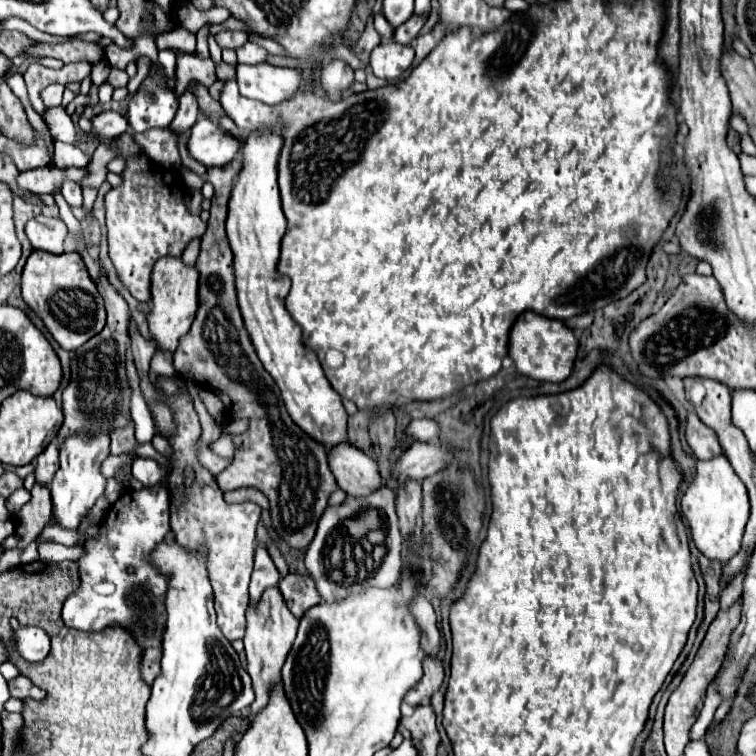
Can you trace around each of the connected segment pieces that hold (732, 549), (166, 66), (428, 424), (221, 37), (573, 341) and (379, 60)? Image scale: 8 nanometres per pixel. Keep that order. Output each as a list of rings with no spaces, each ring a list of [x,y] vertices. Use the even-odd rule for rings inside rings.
[[[724,455],[712,457],[710,461],[696,461],[692,479],[694,481],[686,487],[680,499],[682,513],[688,519],[692,539],[702,555],[726,563],[740,551],[740,541],[744,535],[744,527],[748,523],[750,505],[746,487],[738,479],[738,475],[734,473],[732,465]]]
[[[172,49],[160,51],[158,61],[160,61],[162,69],[164,69],[164,75],[166,75],[166,77],[172,77],[172,75],[174,75],[174,69],[176,69],[176,55],[174,55],[174,51],[172,51]]]
[[[412,419],[406,433],[416,441],[432,441],[440,435],[440,423],[434,419]]]
[[[220,31],[216,35],[216,41],[220,47],[228,47],[228,49],[238,49],[242,43],[248,41],[248,35],[244,31]]]
[[[524,311],[512,327],[508,355],[514,359],[516,369],[522,375],[528,375],[538,381],[560,383],[572,373],[576,353],[578,353],[578,339],[574,331],[560,319],[548,319],[534,311]]]
[[[380,43],[370,55],[370,67],[376,77],[394,81],[402,77],[414,61],[414,49],[410,45]]]

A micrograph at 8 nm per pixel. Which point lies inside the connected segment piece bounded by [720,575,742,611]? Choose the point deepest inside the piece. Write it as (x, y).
(732, 594)

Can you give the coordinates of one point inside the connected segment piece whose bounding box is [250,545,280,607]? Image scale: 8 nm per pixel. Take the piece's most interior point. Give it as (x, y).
(265, 575)

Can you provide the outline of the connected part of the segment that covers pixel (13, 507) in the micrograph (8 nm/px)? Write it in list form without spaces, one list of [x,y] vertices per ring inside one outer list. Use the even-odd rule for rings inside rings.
[[[18,489],[18,491],[14,491],[14,493],[6,499],[6,507],[8,507],[10,513],[16,515],[16,513],[22,509],[22,505],[28,503],[28,501],[30,501],[30,493],[28,493],[26,489]]]

